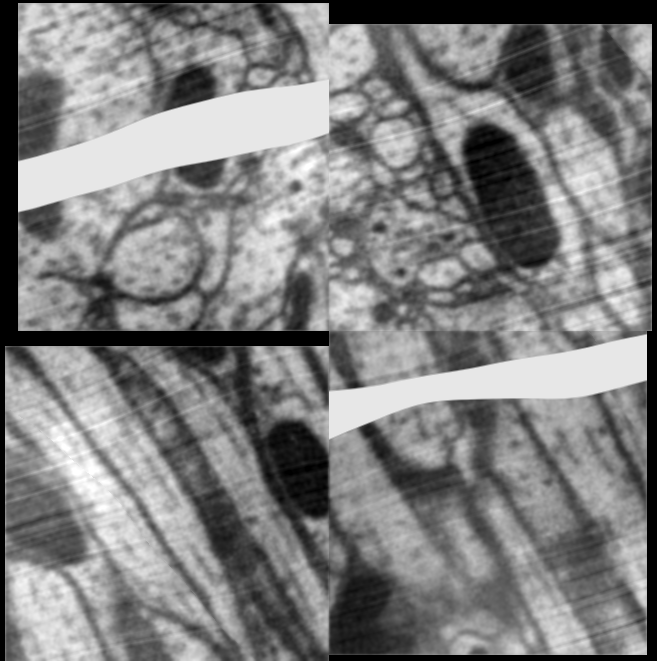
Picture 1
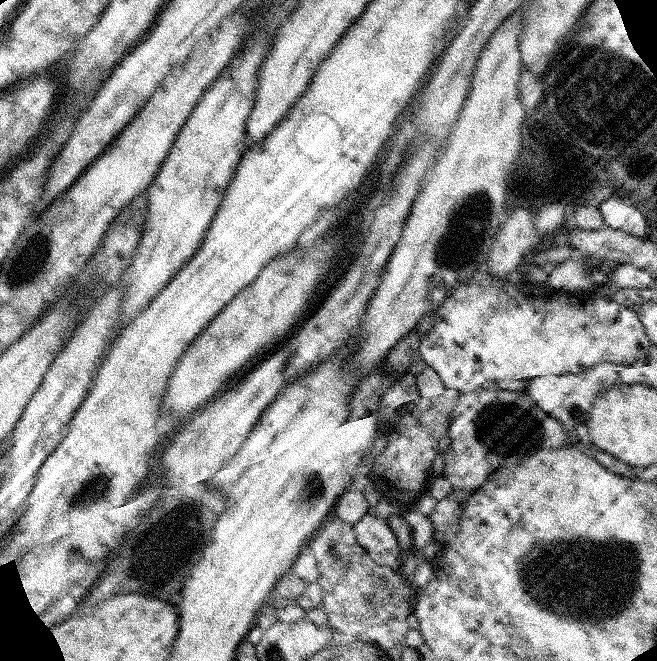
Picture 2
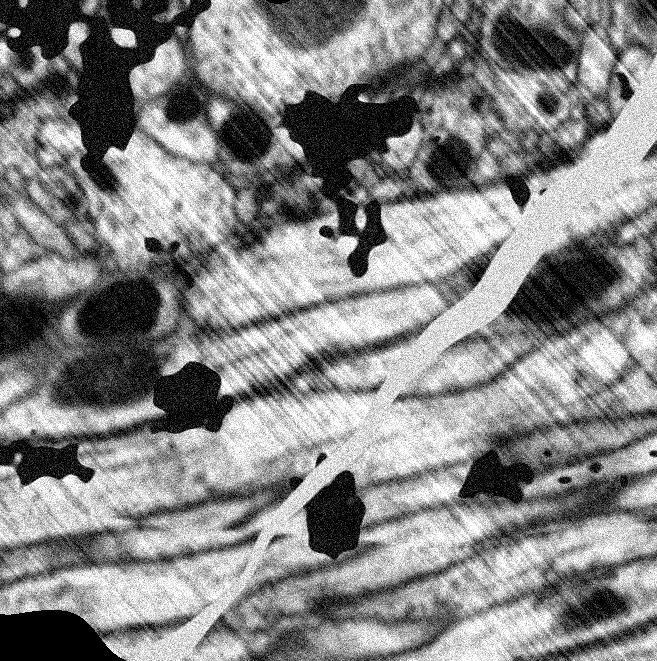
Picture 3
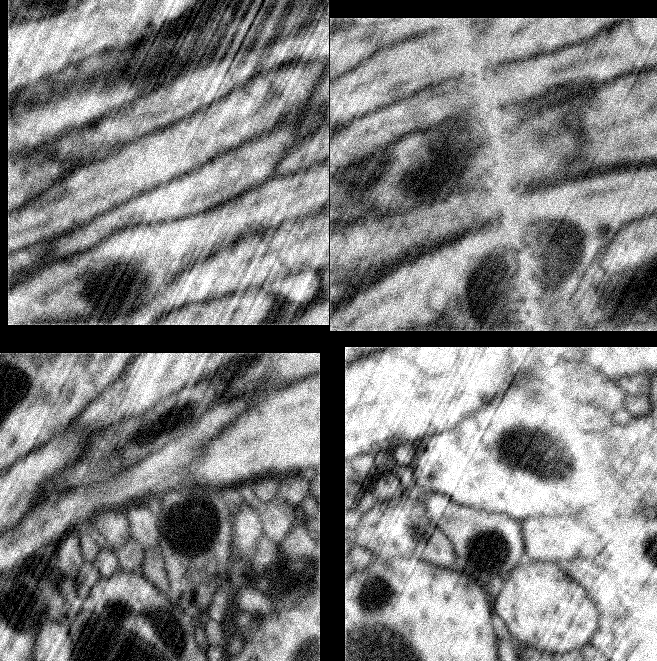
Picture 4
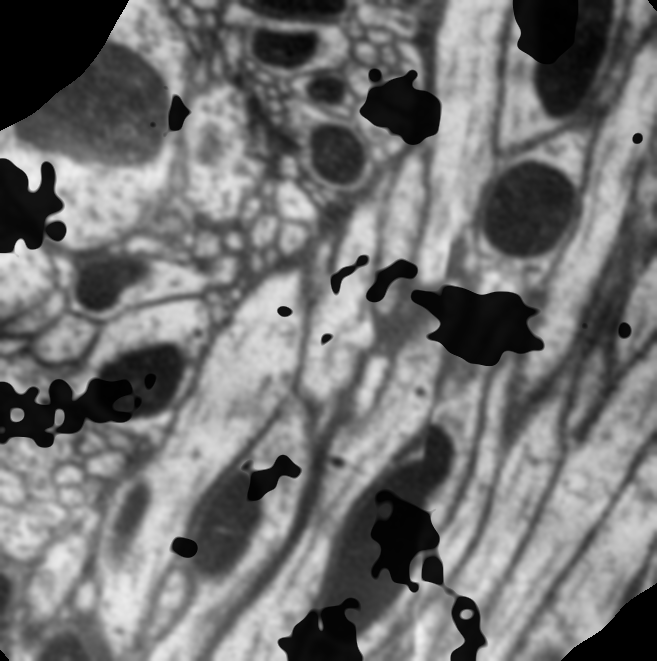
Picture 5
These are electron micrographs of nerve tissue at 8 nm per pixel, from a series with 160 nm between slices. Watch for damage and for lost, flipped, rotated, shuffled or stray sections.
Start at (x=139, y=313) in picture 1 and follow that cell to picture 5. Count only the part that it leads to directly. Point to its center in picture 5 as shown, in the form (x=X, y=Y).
(x=66, y=340)

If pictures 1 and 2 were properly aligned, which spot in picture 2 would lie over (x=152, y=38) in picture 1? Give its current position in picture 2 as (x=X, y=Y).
(x=474, y=485)

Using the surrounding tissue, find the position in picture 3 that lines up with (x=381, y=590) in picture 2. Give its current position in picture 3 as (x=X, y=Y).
(x=436, y=92)

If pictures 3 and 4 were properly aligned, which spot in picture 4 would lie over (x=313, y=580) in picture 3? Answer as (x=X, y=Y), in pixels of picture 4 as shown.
(x=342, y=111)

